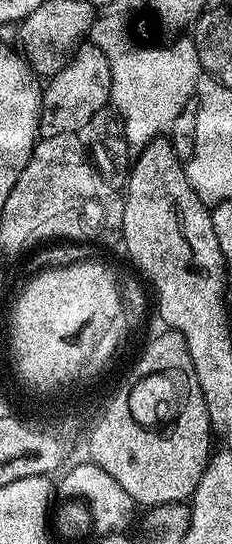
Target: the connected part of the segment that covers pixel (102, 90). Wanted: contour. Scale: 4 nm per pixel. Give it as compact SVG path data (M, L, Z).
M80 43L68 57L65 67L57 71L42 86L43 106L39 108L39 137L52 137L62 133L79 133L97 115L108 108L111 100L111 72L109 59L101 55L97 46Z

